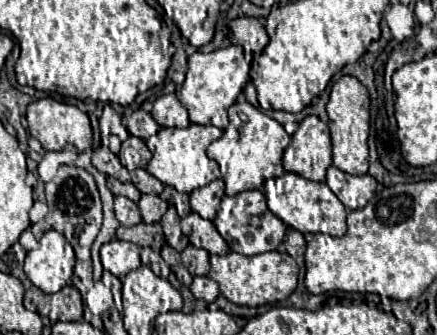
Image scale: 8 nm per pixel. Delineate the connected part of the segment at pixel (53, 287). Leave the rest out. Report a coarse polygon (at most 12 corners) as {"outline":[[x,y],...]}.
{"outline":[[46,231],[28,251],[26,277],[44,293],[70,283],[72,245]]}

